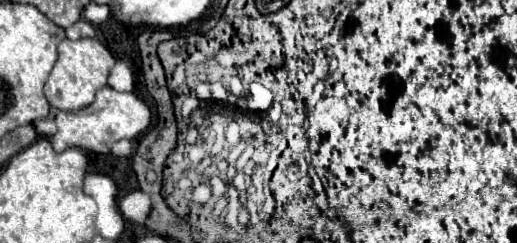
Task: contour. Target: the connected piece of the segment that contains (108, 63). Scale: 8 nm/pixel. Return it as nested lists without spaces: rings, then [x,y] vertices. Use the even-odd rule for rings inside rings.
[[[94,37],[64,39],[58,45],[58,61],[44,85],[44,95],[54,109],[76,111],[84,109],[94,101],[94,93],[106,85],[108,73],[114,67],[116,58],[109,47]]]

